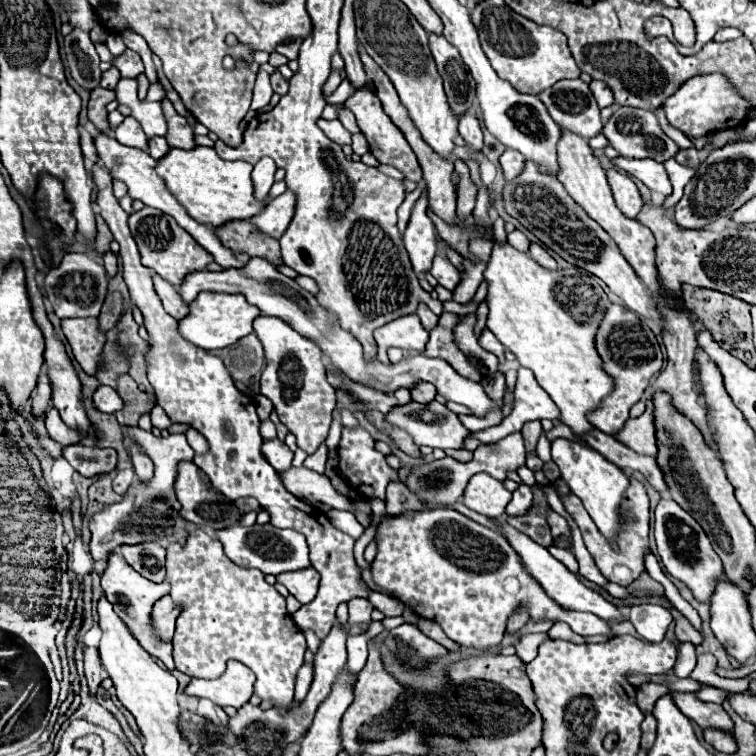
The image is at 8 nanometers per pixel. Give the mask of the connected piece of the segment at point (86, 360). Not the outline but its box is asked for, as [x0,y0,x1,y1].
[62,318,106,374]

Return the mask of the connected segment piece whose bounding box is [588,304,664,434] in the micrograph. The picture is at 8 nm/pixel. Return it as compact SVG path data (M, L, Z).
M612 304L606 310L604 320L596 334L596 350L604 360L604 370L614 378L616 388L610 396L604 398L602 406L596 412L588 414L588 420L598 430L602 430L606 434L616 434L628 420L630 408L642 398L642 392L648 386L650 378L656 372L660 372L664 360L662 360L662 352L660 352L654 332L632 310L628 310L620 304Z

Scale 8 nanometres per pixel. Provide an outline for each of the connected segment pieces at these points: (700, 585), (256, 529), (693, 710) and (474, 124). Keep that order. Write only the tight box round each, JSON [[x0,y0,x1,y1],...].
[[656,498,724,604],[216,524,310,574],[672,692,734,732],[458,108,482,150]]

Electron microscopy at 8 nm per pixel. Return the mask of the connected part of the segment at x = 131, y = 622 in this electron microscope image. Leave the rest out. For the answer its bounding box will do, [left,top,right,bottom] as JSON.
[102,552,174,670]

